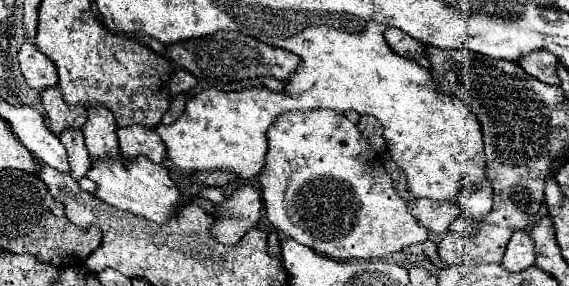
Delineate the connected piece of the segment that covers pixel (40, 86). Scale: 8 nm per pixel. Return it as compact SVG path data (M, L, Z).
M31 43L21 45L19 65L21 65L21 73L31 89L45 91L49 87L57 87L59 79L57 79L55 65L41 51L37 51L35 45L31 45Z

